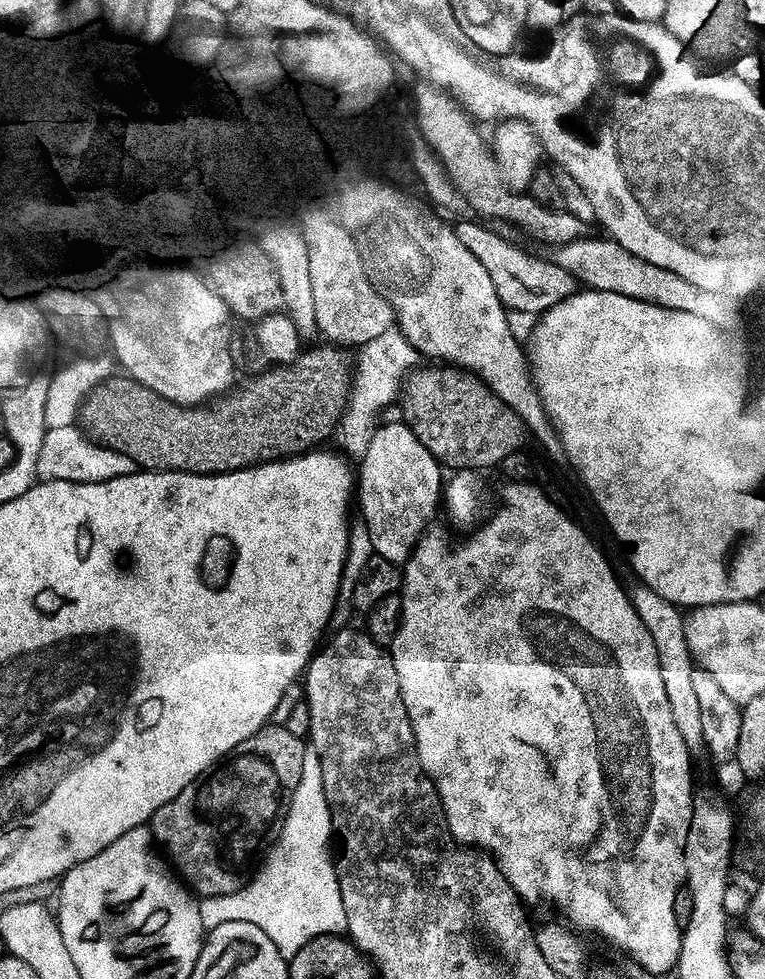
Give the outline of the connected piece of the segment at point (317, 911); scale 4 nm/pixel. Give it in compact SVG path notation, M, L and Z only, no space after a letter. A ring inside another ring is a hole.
M308 750L304 754L304 765L302 766L302 778L298 778L298 790L294 790L294 798L290 802L290 810L286 814L286 822L282 826L282 834L276 839L276 843L272 845L272 851L268 853L266 859L259 865L258 871L253 875L244 887L237 892L231 892L225 896L209 896L201 899L200 916L198 912L198 924L201 924L204 930L218 926L222 922L254 922L254 926L258 926L258 930L262 930L266 934L266 938L270 938L270 942L274 942L274 946L278 946L278 950L286 958L291 958L294 954L298 954L298 950L302 950L302 946L306 946L305 940L300 940L300 936L330 936L333 934L343 933L346 929L346 910L342 910L342 894L340 893L340 877L338 875L337 865L334 863L334 848L328 843L333 843L334 833L332 830L332 815L328 809L326 802L326 794L322 786L322 770L315 752Z

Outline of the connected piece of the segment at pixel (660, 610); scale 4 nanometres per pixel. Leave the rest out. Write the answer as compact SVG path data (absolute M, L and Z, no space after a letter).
M638 584L634 590L631 589L629 600L654 642L662 684L665 687L666 698L669 699L670 714L673 715L674 726L677 727L678 734L686 743L689 755L698 756L698 753L702 754L705 751L705 746L702 738L702 721L699 716L699 701L695 695L694 687L693 670L696 666L685 640L685 619L675 605L662 599L656 591L645 584Z

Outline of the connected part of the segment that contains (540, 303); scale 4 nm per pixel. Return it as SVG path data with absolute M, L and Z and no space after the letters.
M473 219L464 220L460 225L456 224L455 232L462 240L462 245L474 254L478 262L486 266L486 271L494 282L494 289L497 290L497 297L506 309L513 308L539 314L578 291L576 276L570 274L570 270L558 266L555 259L543 260L540 256L531 256L526 249L511 244L506 237L499 236L492 228L487 228L487 223Z

